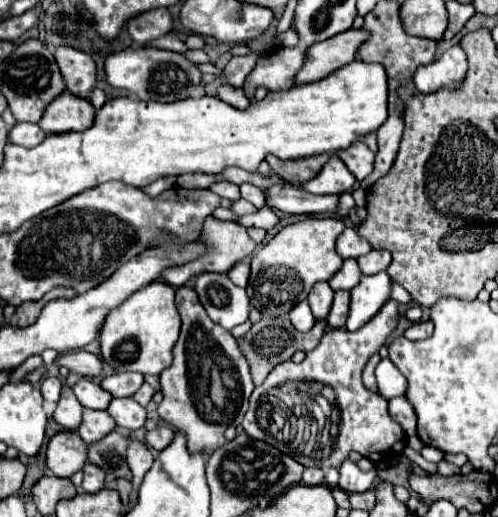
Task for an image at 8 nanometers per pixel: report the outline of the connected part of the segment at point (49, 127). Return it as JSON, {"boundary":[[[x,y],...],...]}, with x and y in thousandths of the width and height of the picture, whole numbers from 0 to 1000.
{"boundary":[[[133,174],[129,182],[120,182],[120,190],[108,190],[96,201],[96,213],[88,213],[88,224],[76,244],[92,259],[161,255],[177,251],[189,240],[189,217],[193,213],[177,193],[157,190]]]}

